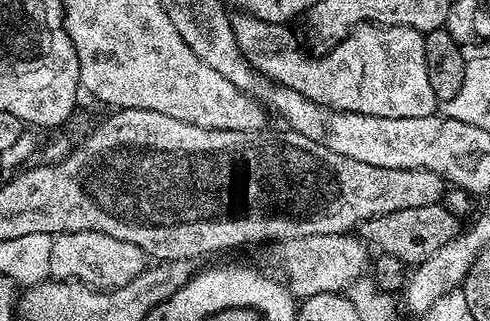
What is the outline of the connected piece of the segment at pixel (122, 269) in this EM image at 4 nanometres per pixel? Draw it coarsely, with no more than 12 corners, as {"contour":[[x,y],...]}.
{"contour":[[102,232],[52,237],[58,281],[108,290],[147,267],[145,251]]}

